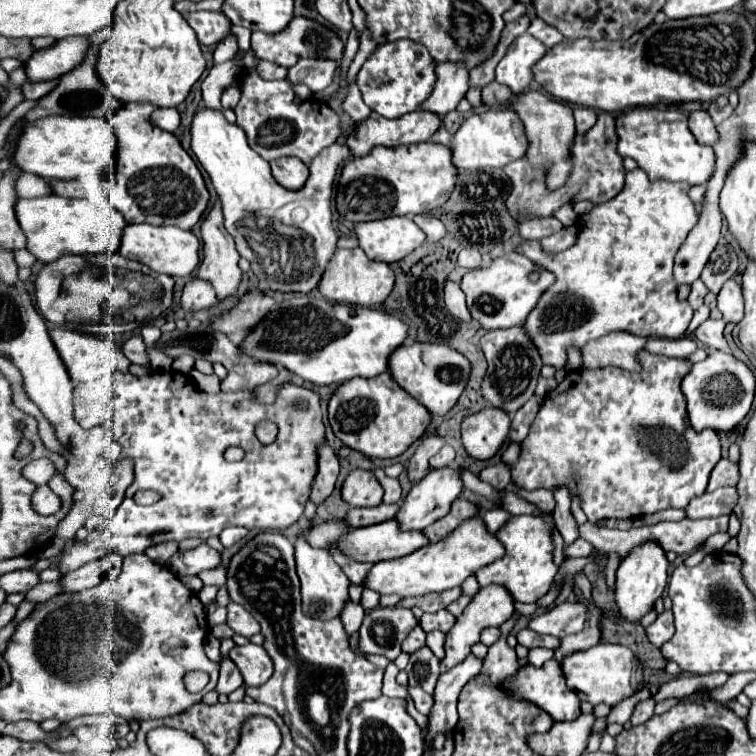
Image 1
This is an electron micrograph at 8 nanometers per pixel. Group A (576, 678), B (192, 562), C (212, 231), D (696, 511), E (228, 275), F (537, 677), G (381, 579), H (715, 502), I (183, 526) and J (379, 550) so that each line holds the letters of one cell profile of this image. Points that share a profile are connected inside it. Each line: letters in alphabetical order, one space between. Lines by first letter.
A
B
C E
D H
F
G
I
J

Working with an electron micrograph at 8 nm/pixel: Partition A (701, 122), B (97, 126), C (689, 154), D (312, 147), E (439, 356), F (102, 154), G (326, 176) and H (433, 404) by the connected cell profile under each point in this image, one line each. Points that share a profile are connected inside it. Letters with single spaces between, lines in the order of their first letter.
A
B F
C
D
E H
G

